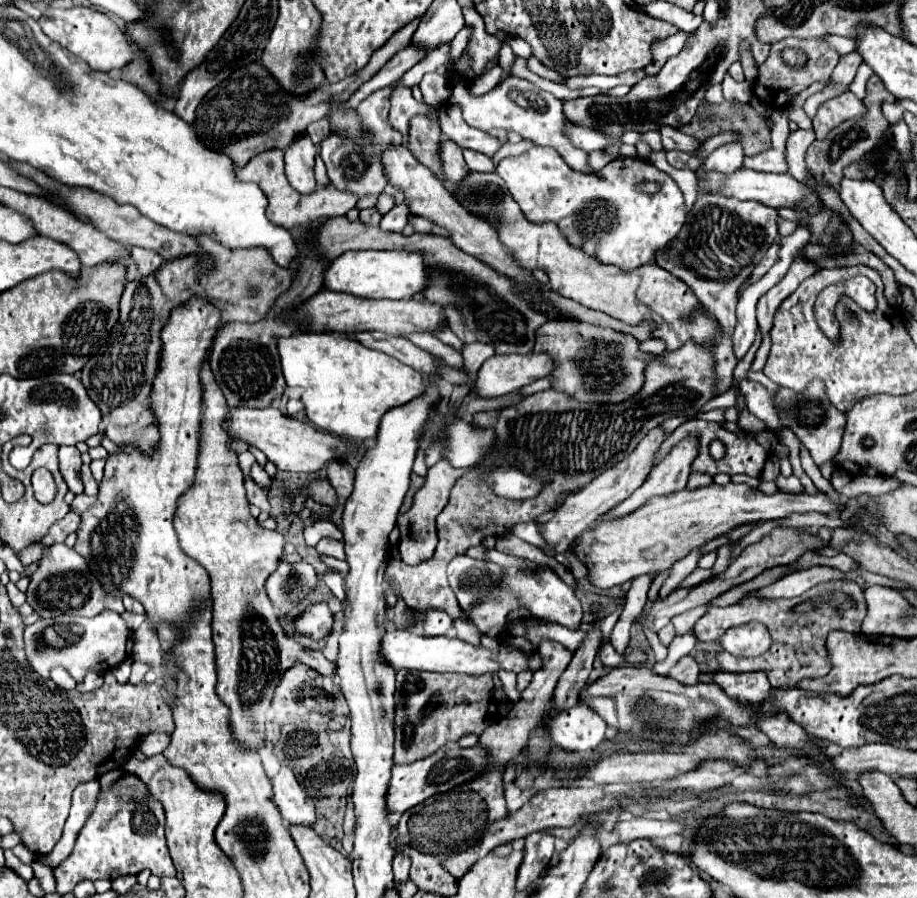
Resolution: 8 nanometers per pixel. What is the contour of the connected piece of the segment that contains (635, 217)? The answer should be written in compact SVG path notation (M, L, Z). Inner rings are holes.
M531 147L529 151L517 157L503 159L497 167L497 173L507 183L509 193L519 203L521 211L525 213L529 221L557 223L569 243L573 243L575 247L587 249L587 253L597 253L601 261L611 265L621 265L623 269L633 269L645 263L653 265L653 253L657 253L657 249L665 249L665 245L681 231L685 223L685 201L677 183L669 179L663 171L659 171L655 165L651 165L649 161L641 161L637 157L635 159L617 157L603 169L603 177L599 177L599 175L587 175L587 173L585 175L573 173L573 169L565 165L563 157L555 149ZM637 181L661 181L661 193L655 193L655 195L639 193Z

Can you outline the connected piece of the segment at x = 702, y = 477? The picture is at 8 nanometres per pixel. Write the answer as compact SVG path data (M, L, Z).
M691 473L687 487L695 489L695 487L701 487L701 485L709 485L709 483L713 483L711 475L707 475L707 473Z

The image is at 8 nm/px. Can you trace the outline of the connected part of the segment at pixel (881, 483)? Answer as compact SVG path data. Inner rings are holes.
M837 471L831 475L831 485L841 495L841 501L847 503L859 495L885 495L895 491L901 481L895 477L869 477L869 475L849 475L845 471Z

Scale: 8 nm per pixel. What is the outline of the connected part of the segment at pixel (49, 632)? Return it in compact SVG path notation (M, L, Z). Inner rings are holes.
M103 611L97 617L77 617L77 615L61 615L53 619L39 619L37 623L25 627L25 651L33 669L49 679L53 667L65 667L75 681L83 681L87 671L109 673L123 659L131 657L133 633L125 625L119 613Z

